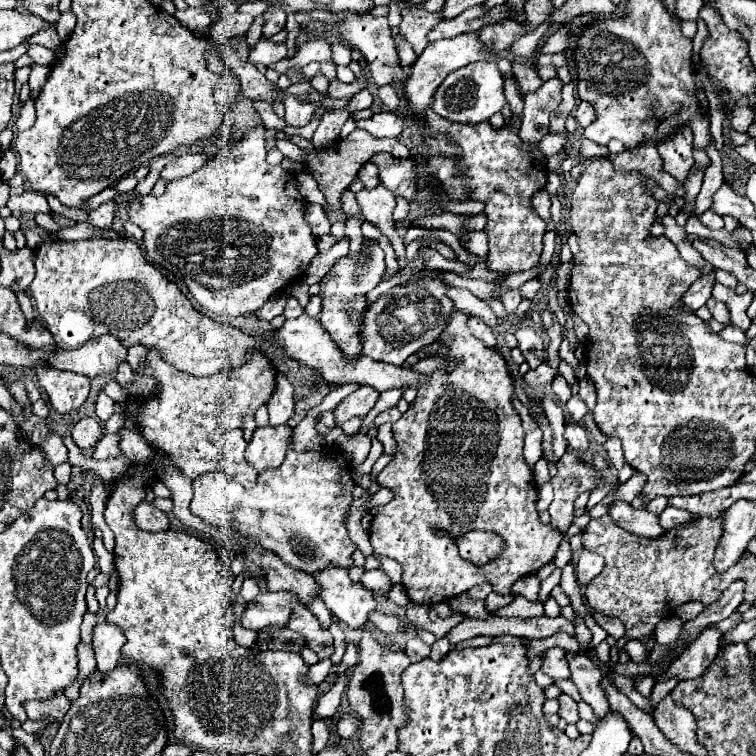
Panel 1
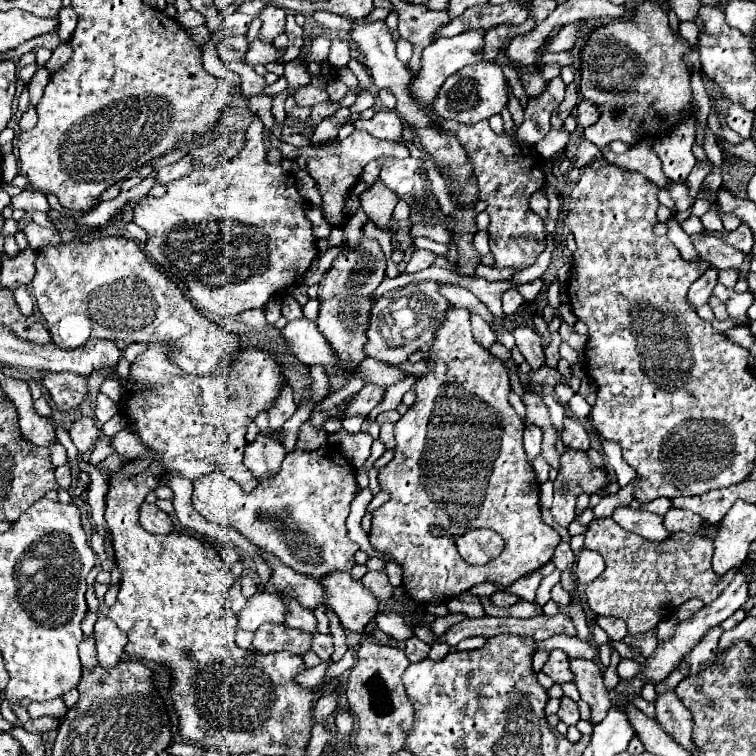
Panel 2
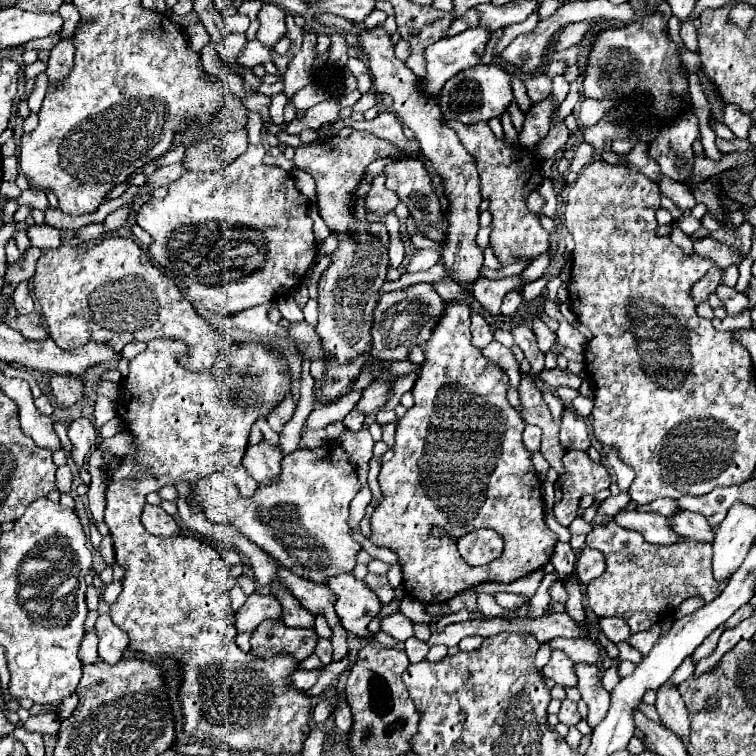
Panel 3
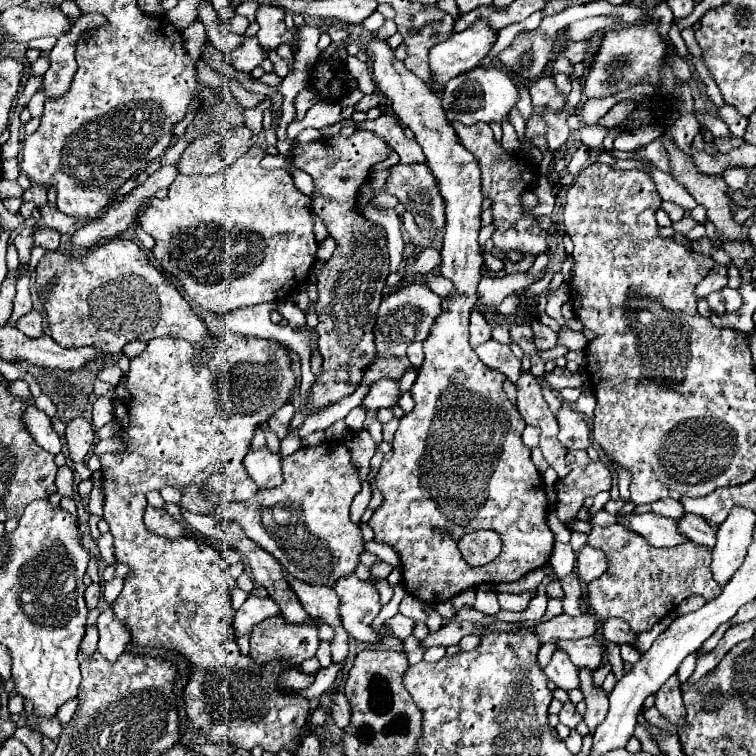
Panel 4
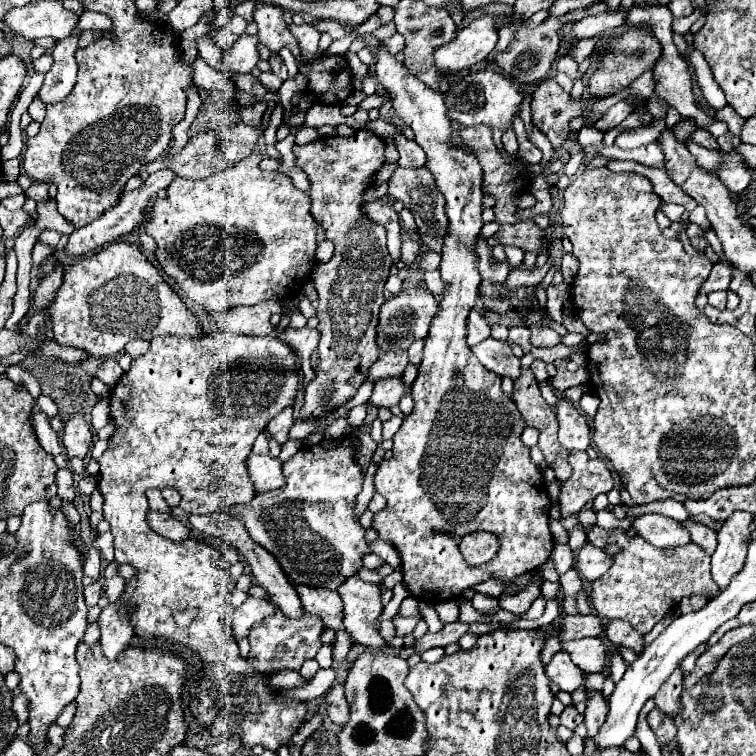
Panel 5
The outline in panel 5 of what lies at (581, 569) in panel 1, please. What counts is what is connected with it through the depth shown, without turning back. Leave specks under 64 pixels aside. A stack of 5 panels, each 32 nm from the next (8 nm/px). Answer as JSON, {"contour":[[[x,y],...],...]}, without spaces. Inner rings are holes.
{"contour":[[[586,544],[578,552],[576,568],[578,568],[578,572],[580,572],[580,576],[582,576],[584,582],[592,582],[592,580],[600,578],[610,566],[612,566],[612,558],[602,548]]]}

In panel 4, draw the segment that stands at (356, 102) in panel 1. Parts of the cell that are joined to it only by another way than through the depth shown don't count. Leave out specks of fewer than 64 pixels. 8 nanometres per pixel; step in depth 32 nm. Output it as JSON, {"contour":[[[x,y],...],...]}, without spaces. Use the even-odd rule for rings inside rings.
{"contour":[[[366,94],[366,96],[354,106],[354,110],[356,110],[356,112],[368,112],[370,108],[374,108],[374,106],[378,106],[378,104],[380,104],[378,94]]]}

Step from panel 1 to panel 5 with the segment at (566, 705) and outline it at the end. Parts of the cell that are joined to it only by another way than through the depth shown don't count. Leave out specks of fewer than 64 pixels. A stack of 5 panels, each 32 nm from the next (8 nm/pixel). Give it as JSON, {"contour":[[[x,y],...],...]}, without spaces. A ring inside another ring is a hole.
{"contour":[[[566,706],[564,712],[560,714],[560,722],[562,722],[566,728],[570,728],[570,730],[574,730],[582,720],[584,720],[584,716],[578,714],[574,706]]]}

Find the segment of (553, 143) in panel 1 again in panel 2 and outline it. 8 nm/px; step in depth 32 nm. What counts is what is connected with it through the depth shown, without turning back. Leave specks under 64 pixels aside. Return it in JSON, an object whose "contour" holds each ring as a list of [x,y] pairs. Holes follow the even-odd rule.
{"contour":[[[550,130],[550,132],[536,144],[536,150],[538,150],[546,160],[550,160],[550,158],[554,158],[554,156],[566,146],[568,138],[570,138],[570,134],[568,134],[566,130]]]}

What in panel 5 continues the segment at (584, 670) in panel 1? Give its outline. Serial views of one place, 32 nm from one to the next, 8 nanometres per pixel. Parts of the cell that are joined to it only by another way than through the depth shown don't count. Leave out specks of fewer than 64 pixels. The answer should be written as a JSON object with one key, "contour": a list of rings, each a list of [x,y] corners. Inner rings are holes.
{"contour":[[[586,690],[588,700],[586,700],[586,712],[584,712],[584,724],[588,728],[588,738],[594,738],[598,728],[604,724],[606,714],[608,714],[608,702],[602,696],[602,692]]]}

